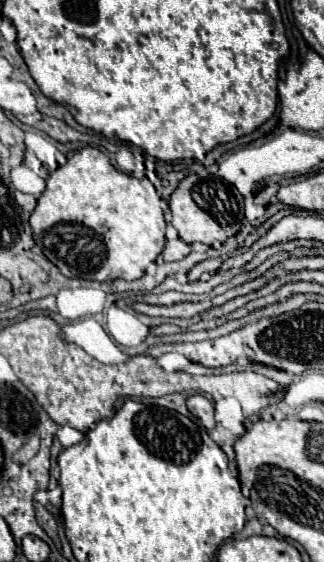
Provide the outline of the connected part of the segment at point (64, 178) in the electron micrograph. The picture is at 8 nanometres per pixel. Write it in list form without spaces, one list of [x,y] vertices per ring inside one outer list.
[[[92,146],[78,150],[72,158],[68,158],[64,166],[50,172],[46,190],[38,198],[38,206],[32,212],[30,224],[36,244],[42,248],[44,256],[60,268],[64,276],[98,282],[140,278],[146,268],[156,262],[166,242],[166,220],[160,208],[160,196],[156,194],[156,188],[147,177],[136,178],[132,174],[116,170],[110,158]]]

